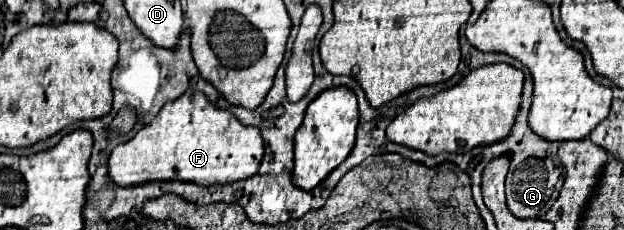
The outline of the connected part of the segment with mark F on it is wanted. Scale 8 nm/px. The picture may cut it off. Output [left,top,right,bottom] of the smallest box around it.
[109,90,263,186]

